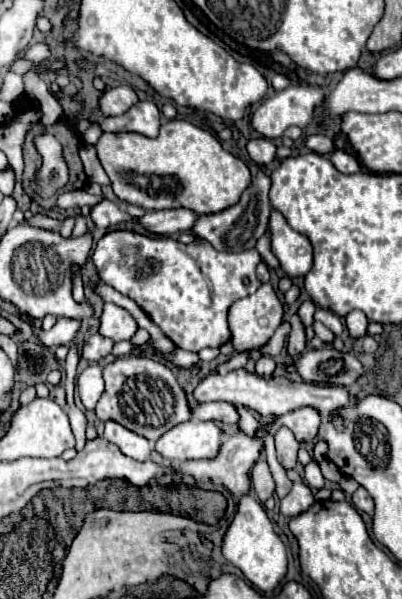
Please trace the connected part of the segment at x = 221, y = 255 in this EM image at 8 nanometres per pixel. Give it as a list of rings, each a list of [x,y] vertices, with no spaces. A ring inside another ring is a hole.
[[[112,230],[106,232],[96,248],[92,250],[92,262],[98,270],[98,276],[104,284],[116,288],[120,294],[132,298],[142,312],[148,314],[148,318],[182,350],[188,352],[200,352],[206,346],[222,346],[230,340],[230,330],[226,322],[228,308],[244,298],[246,294],[254,294],[260,286],[260,280],[256,278],[256,266],[260,264],[260,254],[250,248],[238,254],[232,252],[218,252],[206,242],[204,238],[196,236],[194,242],[182,244],[168,236],[146,236],[132,230]],[[242,278],[250,280],[250,286],[242,284]]]

